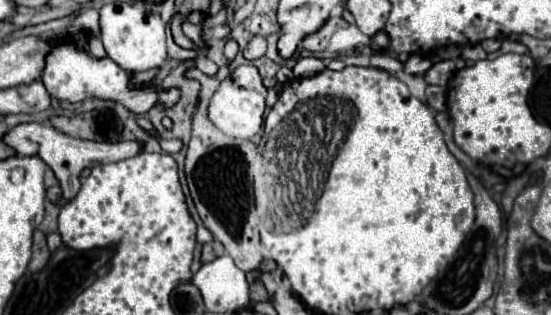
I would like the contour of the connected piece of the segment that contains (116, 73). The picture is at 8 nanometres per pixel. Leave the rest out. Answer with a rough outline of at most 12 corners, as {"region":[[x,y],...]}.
{"region":[[48,36],[42,84],[60,102],[172,108],[180,88],[134,86],[112,58]]}

